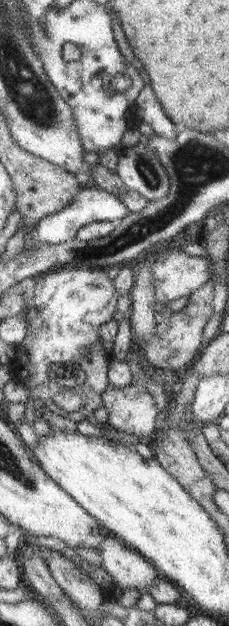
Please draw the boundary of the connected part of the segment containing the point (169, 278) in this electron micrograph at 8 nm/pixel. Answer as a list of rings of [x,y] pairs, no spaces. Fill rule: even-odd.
[[[180,248],[161,254],[151,266],[157,300],[165,305],[204,286],[211,278],[208,263],[208,257],[190,256]]]

